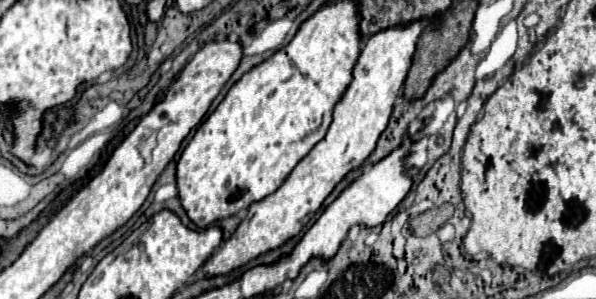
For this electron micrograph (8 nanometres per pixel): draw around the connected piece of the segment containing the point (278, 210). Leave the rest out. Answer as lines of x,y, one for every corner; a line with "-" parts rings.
416,21
404,27
390,27
372,35
364,43
362,53
352,69
352,81
334,107
334,121
326,137
316,143
316,147
294,167
294,171
280,185
280,189
248,209
248,217
240,221
232,237
224,241
220,249
200,267
198,277
228,275
230,271
244,267
252,259
274,251
292,237
296,237
322,207
324,199
334,191
334,187
352,169
358,169
368,159
368,155
376,147
378,137
388,127
394,101
402,93
412,53
422,35
422,25
422,21

